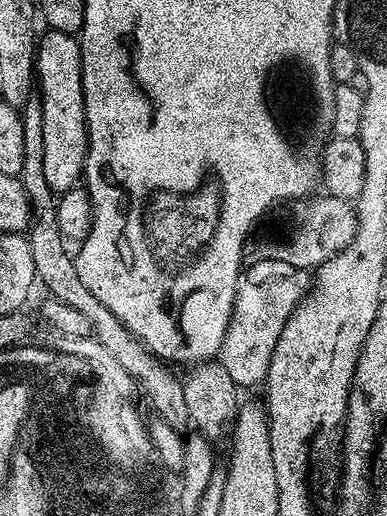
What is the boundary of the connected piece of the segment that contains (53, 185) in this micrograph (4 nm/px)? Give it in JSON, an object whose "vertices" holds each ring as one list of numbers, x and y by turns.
{"vertices":[[45,30,39,36,36,45,36,83,42,97,42,142,46,144,46,153,42,156,42,173,46,173,46,185,57,193,68,191,81,182,84,174,84,162,88,156,88,126,84,112,84,90,82,89,82,53,80,41,76,35,67,35,61,31]]}

